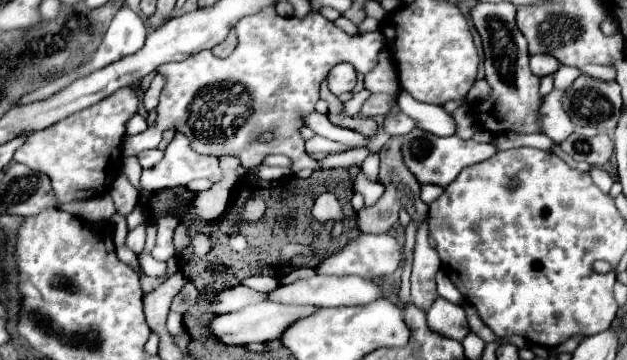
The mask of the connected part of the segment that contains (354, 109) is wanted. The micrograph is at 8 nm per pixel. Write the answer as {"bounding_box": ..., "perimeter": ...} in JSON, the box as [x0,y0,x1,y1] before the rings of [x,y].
{"bounding_box":[343,89,371,117],"perimeter":[[[363,89],[363,91],[354,94],[351,100],[343,104],[343,114],[350,117],[359,114],[363,103],[369,99],[369,95],[371,95],[371,93],[369,93],[367,89]]]}

